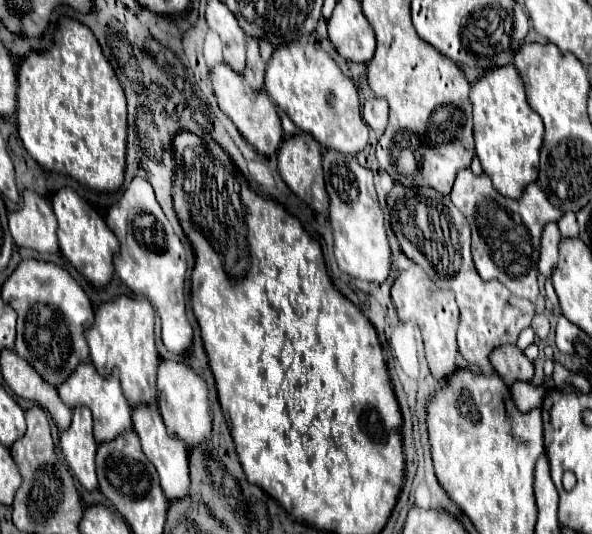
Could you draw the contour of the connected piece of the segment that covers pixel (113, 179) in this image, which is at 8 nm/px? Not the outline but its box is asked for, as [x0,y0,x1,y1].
[17,17,127,193]

